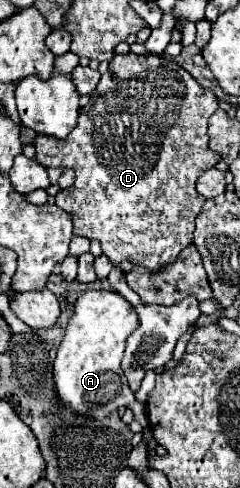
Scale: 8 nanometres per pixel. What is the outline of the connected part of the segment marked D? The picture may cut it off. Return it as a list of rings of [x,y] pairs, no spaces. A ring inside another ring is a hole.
[[[128,52],[128,54],[116,54],[110,60],[108,72],[102,74],[98,86],[90,94],[90,102],[92,102],[90,106],[80,110],[78,124],[74,126],[74,130],[66,138],[52,138],[52,136],[46,136],[46,134],[36,134],[36,138],[34,138],[34,150],[36,150],[34,160],[38,164],[42,164],[44,168],[62,168],[62,170],[70,168],[70,170],[76,172],[76,182],[70,188],[60,190],[56,194],[56,206],[60,206],[62,210],[72,214],[76,236],[98,240],[102,244],[102,252],[112,260],[114,266],[118,266],[124,272],[130,272],[130,266],[144,266],[148,270],[158,270],[158,268],[174,262],[174,258],[184,250],[184,246],[192,244],[194,218],[202,210],[202,202],[206,200],[206,198],[200,200],[200,194],[196,192],[194,184],[196,184],[196,180],[202,172],[206,172],[208,168],[212,168],[220,160],[220,154],[216,154],[208,148],[208,120],[218,110],[218,100],[216,100],[212,90],[200,86],[198,80],[192,78],[190,72],[186,72],[182,66],[178,66],[170,58],[158,56],[158,54]]]

